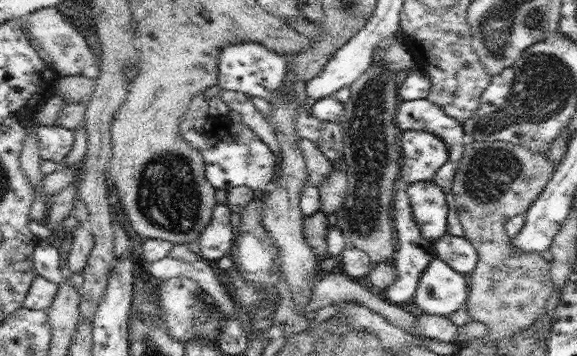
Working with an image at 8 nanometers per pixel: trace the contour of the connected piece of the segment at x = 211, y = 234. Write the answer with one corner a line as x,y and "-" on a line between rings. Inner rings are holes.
218,203
215,206
212,221
200,236
198,255
201,259
217,261
221,257
229,255
237,235
231,228
231,213
231,209
226,204

